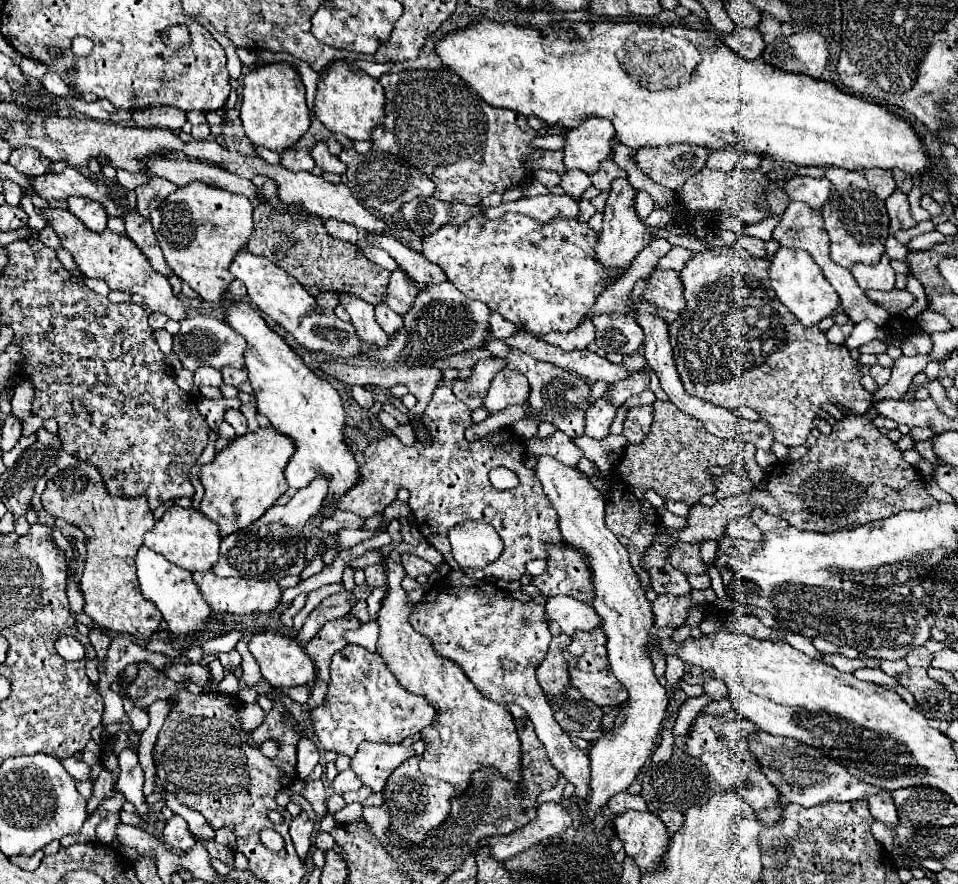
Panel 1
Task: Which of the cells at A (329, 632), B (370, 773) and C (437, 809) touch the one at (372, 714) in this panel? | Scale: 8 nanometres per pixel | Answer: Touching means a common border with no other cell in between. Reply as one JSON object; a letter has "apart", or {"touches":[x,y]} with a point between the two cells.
{"A":{"touches":[330,660]},"B":{"touches":[373,741]},"C":{"touches":[407,691]}}

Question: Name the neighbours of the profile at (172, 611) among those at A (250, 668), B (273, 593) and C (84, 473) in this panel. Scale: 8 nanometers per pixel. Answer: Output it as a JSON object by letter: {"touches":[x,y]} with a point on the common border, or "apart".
{"A":"apart","B":{"touches":[200,592]},"C":{"touches":[140,588]}}

